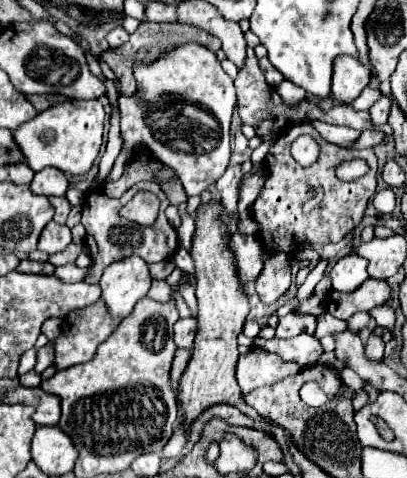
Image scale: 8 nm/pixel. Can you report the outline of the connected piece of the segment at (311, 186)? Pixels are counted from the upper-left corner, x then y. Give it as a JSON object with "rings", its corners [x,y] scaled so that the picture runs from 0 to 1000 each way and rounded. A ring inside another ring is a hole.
{"rings":[[[759,255],[720,259],[700,280],[690,280],[676,305],[651,326],[651,351],[661,360],[651,393],[641,410],[622,427],[622,456],[641,469],[636,494],[651,506],[651,552],[631,582],[631,611],[646,636],[681,632],[715,598],[715,544],[720,523],[740,506],[774,510],[808,510],[833,506],[853,485],[862,485],[897,452],[897,435],[907,414],[921,406],[926,385],[926,331],[912,314],[843,314],[799,297]],[[759,280],[784,301],[784,331],[759,351],[735,347],[715,326],[715,297],[740,285]],[[887,331],[907,343],[907,360],[877,377],[843,381],[823,368],[828,343],[848,335]]]}

